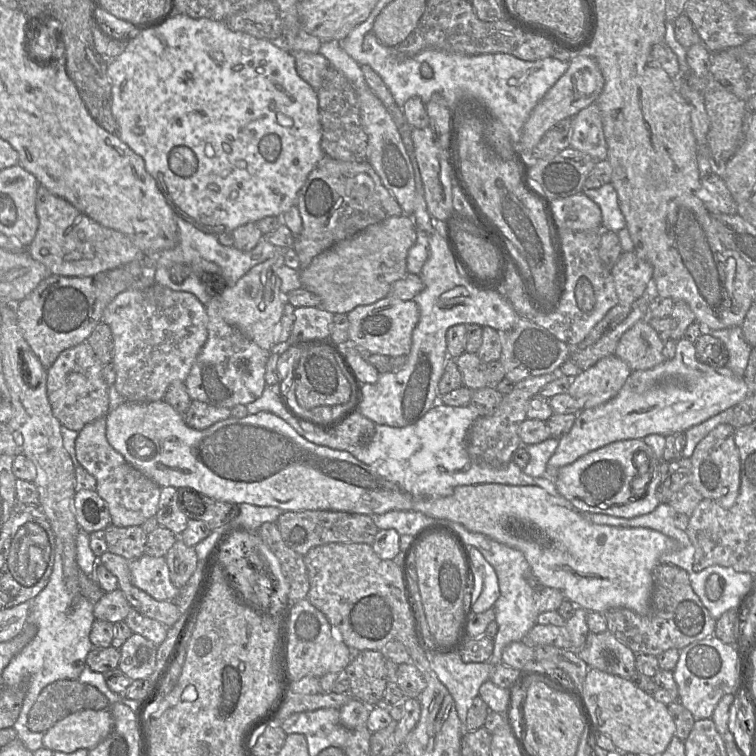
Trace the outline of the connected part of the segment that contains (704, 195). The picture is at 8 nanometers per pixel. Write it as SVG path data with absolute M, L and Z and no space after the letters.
M719 170L701 177L697 197L711 213L734 215L737 213L737 204L733 200L726 183Z

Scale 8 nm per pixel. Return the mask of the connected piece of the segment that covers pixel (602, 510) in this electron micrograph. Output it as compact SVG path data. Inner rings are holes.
M626 439L613 442L580 457L570 465L562 467L557 474L555 487L560 495L570 501L580 513L607 514L620 518L634 518L652 512L659 504L657 487L660 482L658 460L643 439ZM636 453L646 454L649 482L642 494L634 495L631 483L635 477L646 474L634 465Z

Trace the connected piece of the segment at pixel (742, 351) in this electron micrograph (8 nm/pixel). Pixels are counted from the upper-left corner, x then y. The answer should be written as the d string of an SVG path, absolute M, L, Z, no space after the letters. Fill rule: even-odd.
M699 324L702 334L711 335L722 341L728 352L727 367L738 376L744 377L748 364L751 347L744 339L740 326L725 328L722 330L712 330L704 324Z

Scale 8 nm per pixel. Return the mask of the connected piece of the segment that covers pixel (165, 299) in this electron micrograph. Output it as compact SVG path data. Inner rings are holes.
M157 283L145 289L127 289L119 293L104 309L102 321L110 327L113 336L114 385L127 402L163 400L171 383L185 381L208 336L205 305L192 293L175 291Z

